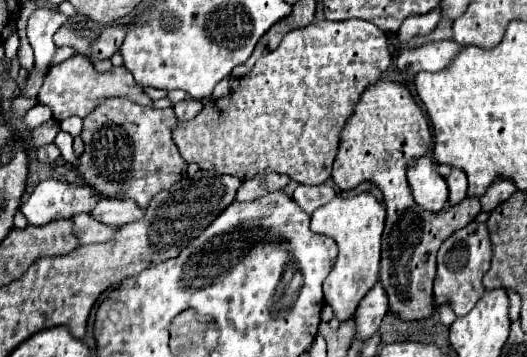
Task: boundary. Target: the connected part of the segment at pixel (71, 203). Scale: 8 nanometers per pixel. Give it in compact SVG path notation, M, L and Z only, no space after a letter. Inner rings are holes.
M59 180L39 182L21 212L31 226L45 226L57 218L69 218L77 212L89 212L101 196L85 184L65 184Z

